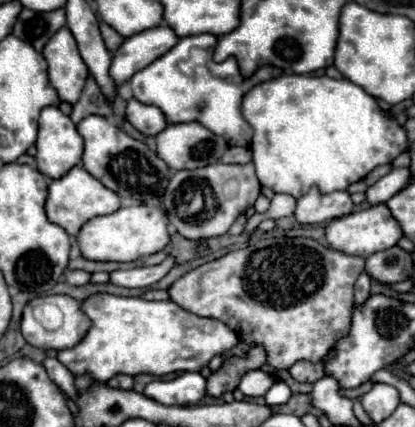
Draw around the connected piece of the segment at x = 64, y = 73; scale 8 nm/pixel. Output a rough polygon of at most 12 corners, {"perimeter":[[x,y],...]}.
{"perimeter":[[69,28],[43,48],[49,80],[75,104],[89,70]]}

